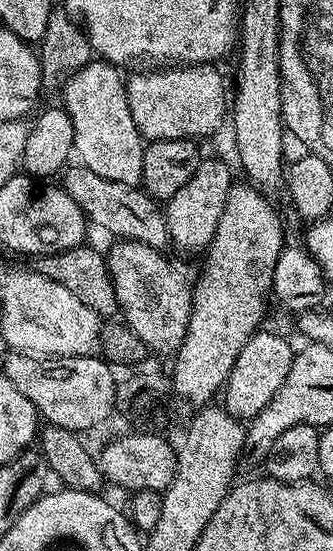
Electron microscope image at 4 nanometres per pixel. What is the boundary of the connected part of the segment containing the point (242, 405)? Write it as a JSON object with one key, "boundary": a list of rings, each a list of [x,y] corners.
{"boundary":[[[266,328],[259,329],[244,344],[240,356],[236,356],[236,364],[232,364],[232,372],[224,387],[226,402],[224,409],[239,420],[255,418],[263,408],[280,392],[280,384],[288,377],[288,368],[292,368],[292,360],[296,353],[295,347],[290,347],[278,334],[269,334]]]}

